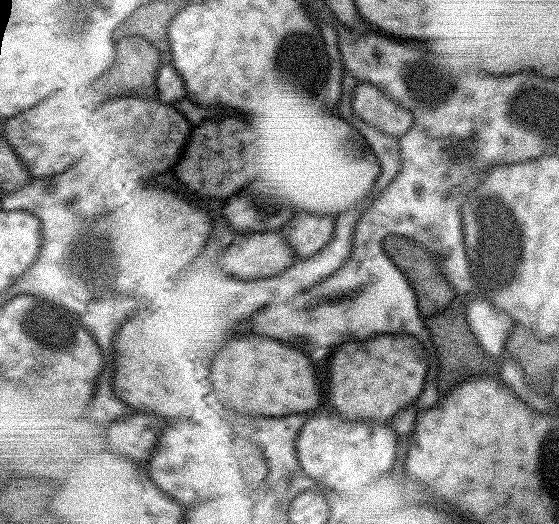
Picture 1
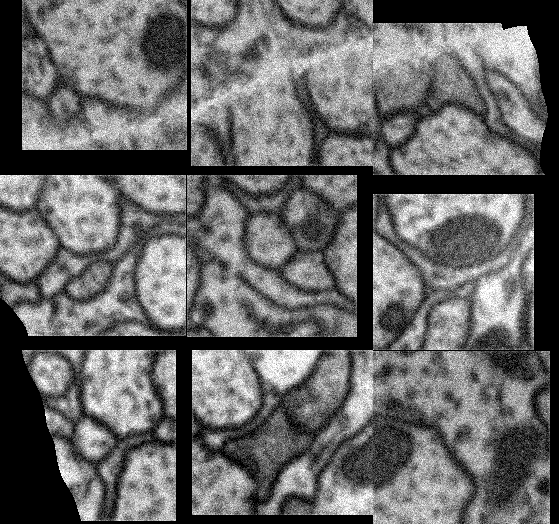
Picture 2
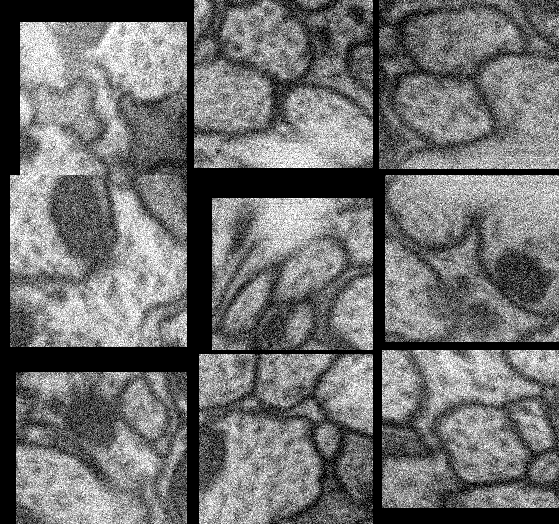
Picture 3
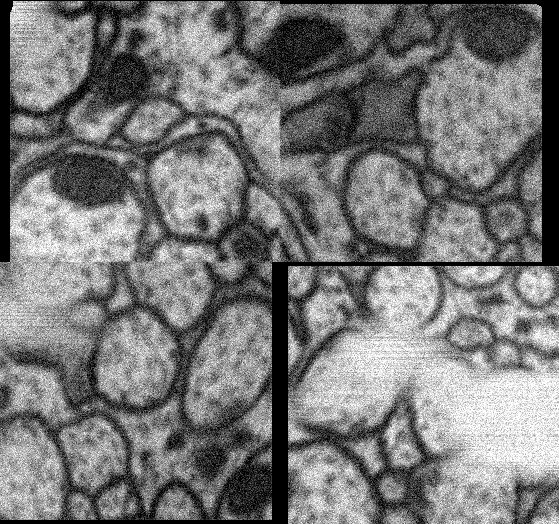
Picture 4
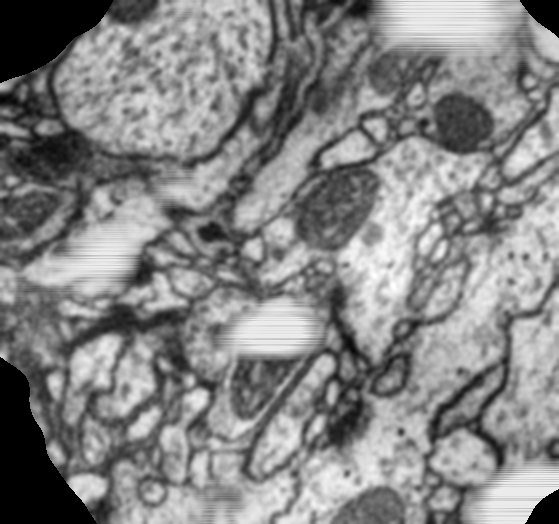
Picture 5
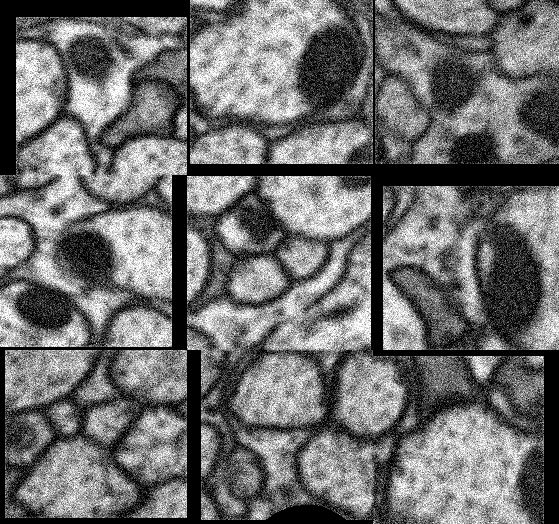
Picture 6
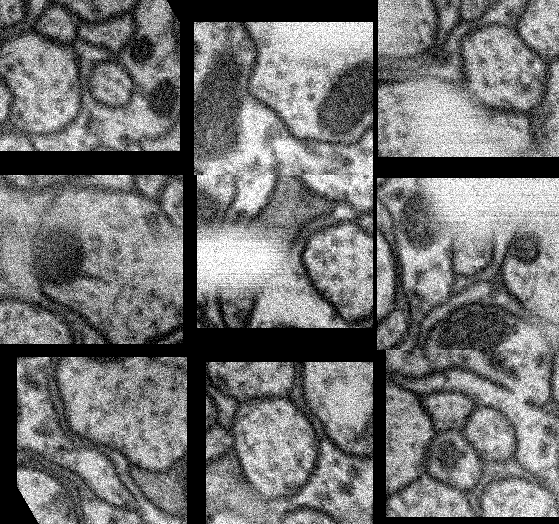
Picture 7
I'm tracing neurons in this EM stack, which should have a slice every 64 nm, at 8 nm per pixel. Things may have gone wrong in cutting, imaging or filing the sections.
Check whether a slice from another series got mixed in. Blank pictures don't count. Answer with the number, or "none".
5

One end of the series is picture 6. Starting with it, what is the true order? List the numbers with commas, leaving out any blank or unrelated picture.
6, 1, 7, 2, 3, 4

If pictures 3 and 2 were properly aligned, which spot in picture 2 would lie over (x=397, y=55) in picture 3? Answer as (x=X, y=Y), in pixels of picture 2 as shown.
(x=62, y=267)

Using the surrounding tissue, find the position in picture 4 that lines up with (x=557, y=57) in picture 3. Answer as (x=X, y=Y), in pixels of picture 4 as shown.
(x=518, y=521)

